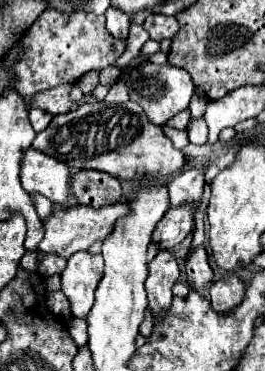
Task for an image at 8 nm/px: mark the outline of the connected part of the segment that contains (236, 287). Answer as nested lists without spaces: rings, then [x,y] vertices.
[[[225,273],[211,283],[211,305],[217,313],[227,313],[245,299],[245,291],[245,283],[235,273]]]

